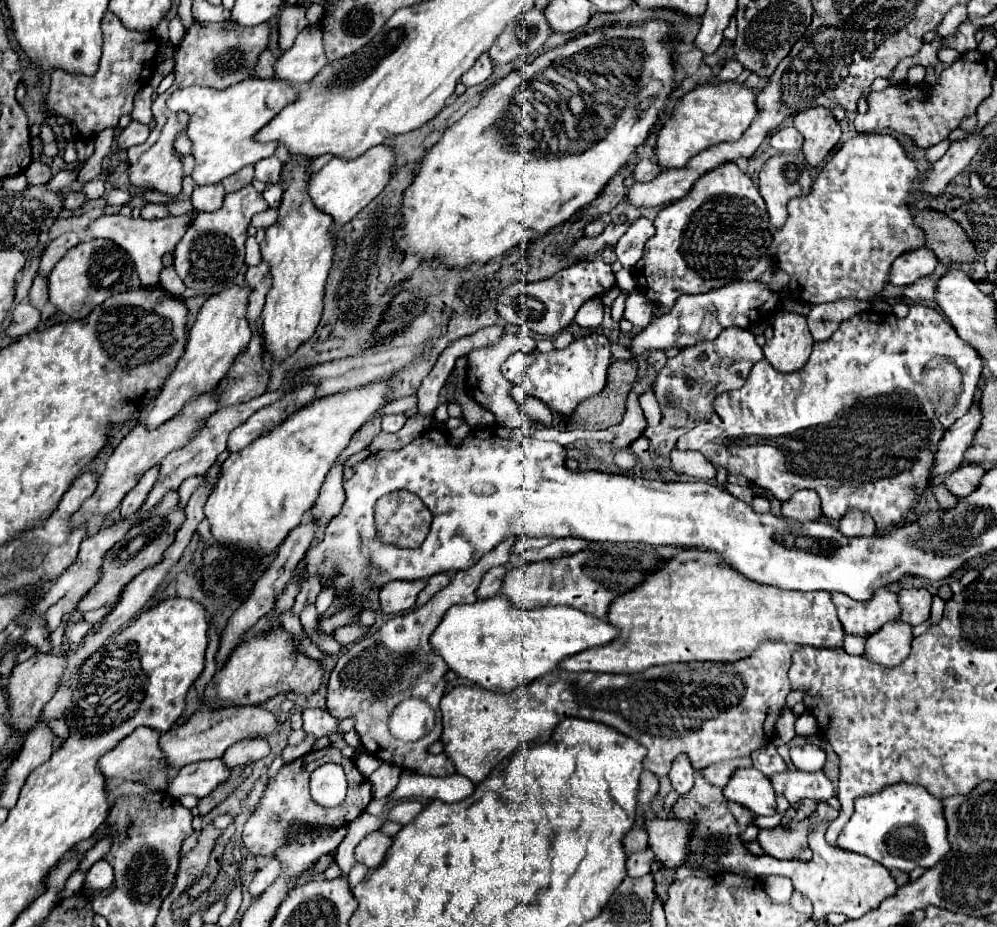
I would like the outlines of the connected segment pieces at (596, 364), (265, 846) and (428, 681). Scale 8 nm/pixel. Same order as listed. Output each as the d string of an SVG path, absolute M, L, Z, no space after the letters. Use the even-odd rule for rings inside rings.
M590 334L584 338L576 338L564 350L552 352L516 352L504 364L504 376L516 376L516 384L520 384L522 376L532 378L528 380L528 390L532 396L546 402L554 412L562 416L572 416L574 408L592 394L598 394L606 384L606 370L610 364L610 342L604 334Z
M328 746L328 748L322 748L322 750L310 752L302 758L298 758L298 760L290 762L290 764L284 764L282 770L276 774L276 778L268 784L260 808L246 822L246 842L244 842L244 846L256 856L272 856L276 852L276 848L280 848L280 844L284 844L284 840L288 840L288 836L294 830L300 830L300 828L306 828L306 830L324 830L324 828L336 830L336 828L342 828L342 826L354 822L366 810L370 800L372 800L372 786L370 786L368 778L364 778L356 770L352 760L342 756L338 746ZM326 762L340 764L346 772L346 778L348 778L346 800L336 808L318 806L310 798L310 790L308 790L310 774Z
M514 538L502 540L492 552L482 556L478 564L474 564L464 572L452 574L450 584L442 588L438 594L434 594L434 598L426 606L388 620L378 632L358 640L356 644L352 644L352 648L348 648L338 658L336 668L332 670L328 680L328 712L338 720L352 716L356 722L356 732L360 734L360 742L372 756L406 770L416 770L420 774L430 774L430 776L454 774L454 764L444 754L432 756L426 750L426 746L430 746L434 740L440 738L440 722L436 722L436 728L428 732L424 738L416 742L402 742L390 734L388 720L392 710L406 698L426 700L430 708L436 712L438 702L444 694L444 674L448 672L448 666L440 656L434 656L428 644L428 636L434 632L440 618L450 606L470 604L476 600L474 592L480 584L480 578L492 566L508 564L510 548L514 542L516 542ZM418 676L424 680L418 680Z

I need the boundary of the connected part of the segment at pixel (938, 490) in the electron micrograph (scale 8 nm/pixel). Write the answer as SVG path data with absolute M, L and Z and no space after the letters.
M934 486L932 492L934 492L936 500L940 502L940 506L942 506L944 510L950 510L950 508L954 508L954 506L958 504L958 496L952 496L944 486Z

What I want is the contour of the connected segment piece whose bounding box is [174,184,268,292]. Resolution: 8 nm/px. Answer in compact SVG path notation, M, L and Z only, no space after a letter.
M252 184L238 192L226 194L224 204L216 212L198 212L198 216L188 226L184 238L174 250L174 268L188 288L210 292L214 286L234 278L244 266L244 242L248 238L246 230L256 212L266 210L268 204Z

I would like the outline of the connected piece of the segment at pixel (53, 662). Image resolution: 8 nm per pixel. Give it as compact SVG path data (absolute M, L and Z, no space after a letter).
M84 640L80 644L68 644L68 650L64 654L60 652L36 652L26 662L18 664L10 678L8 678L8 712L10 722L16 730L28 732L28 728L38 720L42 706L54 696L56 688L60 686L60 680L64 676L64 668L68 664L68 658L72 652L76 652L80 646L84 646Z

